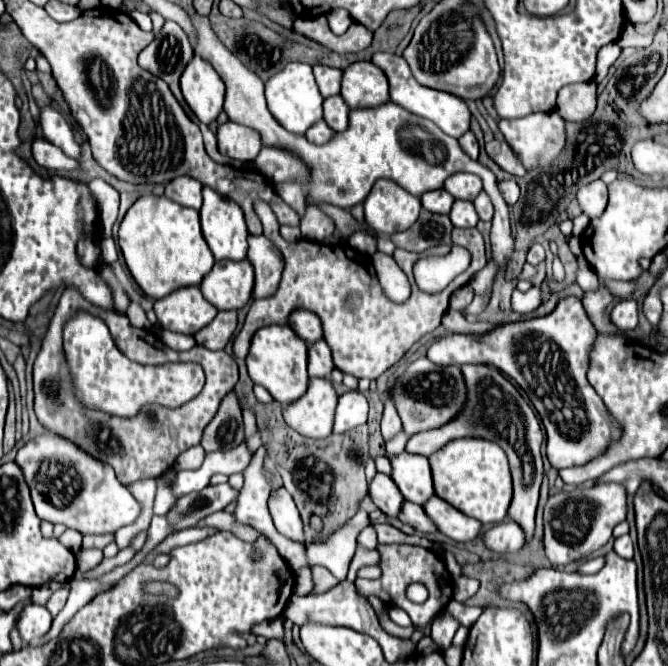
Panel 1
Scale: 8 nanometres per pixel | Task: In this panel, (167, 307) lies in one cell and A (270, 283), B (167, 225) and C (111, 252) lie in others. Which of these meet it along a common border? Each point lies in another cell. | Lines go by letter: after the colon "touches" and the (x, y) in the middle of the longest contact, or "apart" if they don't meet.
A: apart
B: touches (174, 289)
C: apart

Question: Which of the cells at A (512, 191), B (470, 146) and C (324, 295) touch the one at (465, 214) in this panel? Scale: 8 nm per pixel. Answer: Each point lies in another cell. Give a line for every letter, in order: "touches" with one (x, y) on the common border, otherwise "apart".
A: apart
B: apart
C: touches (464, 227)

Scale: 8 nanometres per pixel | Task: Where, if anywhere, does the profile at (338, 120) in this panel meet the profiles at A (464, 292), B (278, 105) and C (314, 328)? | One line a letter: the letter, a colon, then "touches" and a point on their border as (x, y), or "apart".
A: apart
B: touches (322, 109)
C: apart

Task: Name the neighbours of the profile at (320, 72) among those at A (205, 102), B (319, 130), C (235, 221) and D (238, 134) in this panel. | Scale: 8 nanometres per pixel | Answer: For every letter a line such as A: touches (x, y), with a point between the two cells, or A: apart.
A: apart
B: apart
C: apart
D: apart

